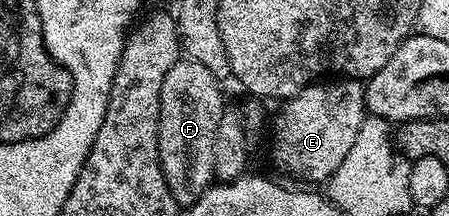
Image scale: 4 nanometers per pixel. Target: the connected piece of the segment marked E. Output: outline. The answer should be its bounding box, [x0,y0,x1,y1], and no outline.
[270,79,368,181]

